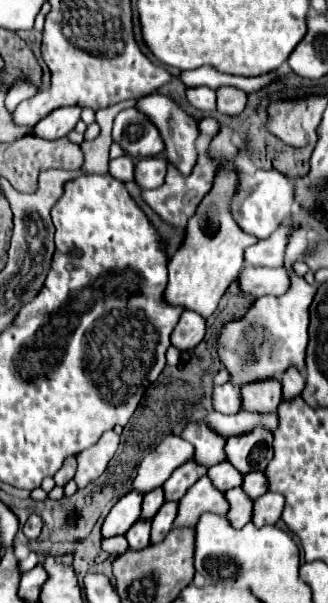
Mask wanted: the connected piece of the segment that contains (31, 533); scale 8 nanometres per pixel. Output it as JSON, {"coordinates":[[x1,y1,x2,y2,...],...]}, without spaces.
{"coordinates":[[30,515,30,519,28,519,26,525,22,527,22,531,24,531,24,535,26,535,30,541,38,539,38,535,40,535,40,531,42,531,42,519,40,519,38,515]]}

